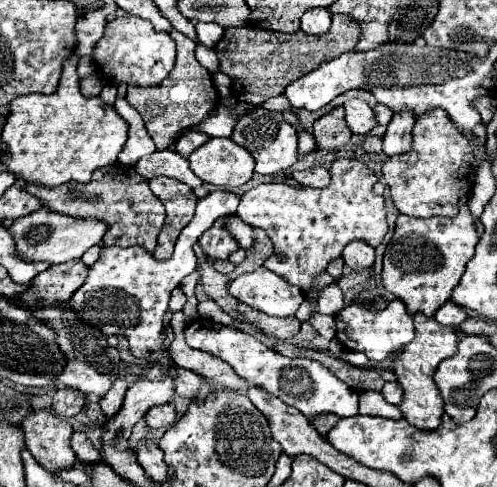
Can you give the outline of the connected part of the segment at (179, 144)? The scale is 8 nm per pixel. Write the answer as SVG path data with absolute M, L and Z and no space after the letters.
M182 132L178 138L176 138L176 142L174 142L174 152L178 152L180 156L184 156L184 158L188 158L188 154L192 152L192 150L196 150L196 148L200 148L204 142L208 140L208 136L206 134L202 134L202 132Z

